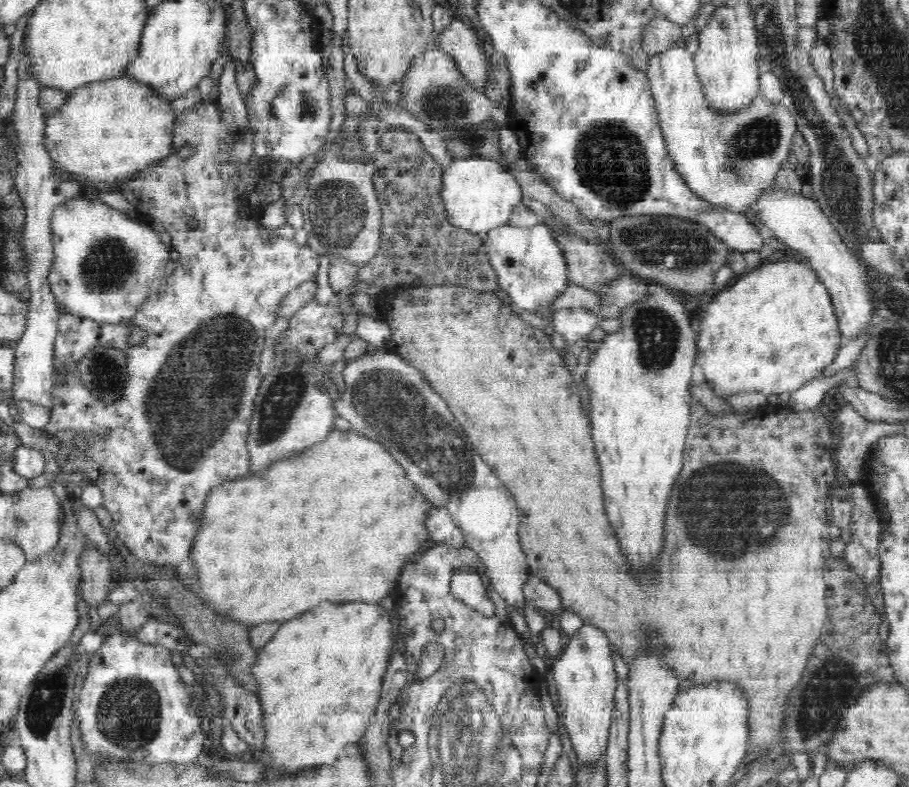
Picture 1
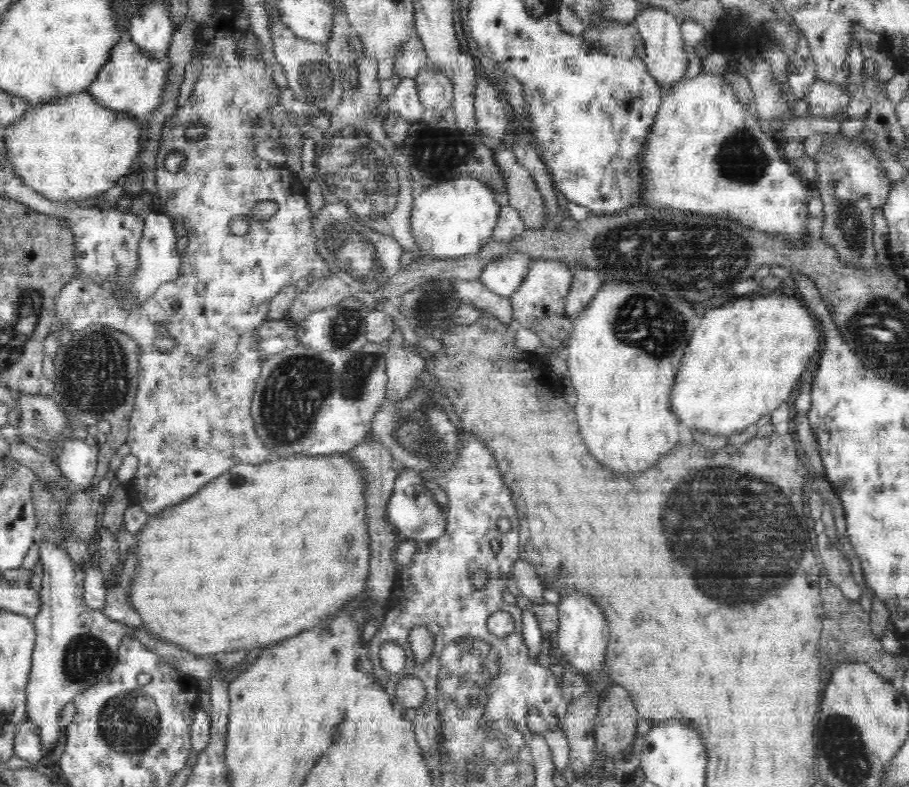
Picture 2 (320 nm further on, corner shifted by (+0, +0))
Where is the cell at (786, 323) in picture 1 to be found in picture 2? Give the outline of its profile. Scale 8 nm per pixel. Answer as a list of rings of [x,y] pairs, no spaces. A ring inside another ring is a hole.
[[[758,296],[728,302],[720,308],[709,310],[701,317],[700,324],[694,329],[685,351],[680,370],[672,390],[672,409],[674,416],[686,428],[703,431],[712,436],[732,436],[746,430],[768,412],[776,410],[791,398],[794,386],[800,382],[800,374],[810,364],[810,358],[820,348],[820,328],[796,298],[788,296]]]

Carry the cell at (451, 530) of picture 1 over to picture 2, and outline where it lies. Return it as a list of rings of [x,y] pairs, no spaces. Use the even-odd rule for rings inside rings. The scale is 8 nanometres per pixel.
[[[404,467],[402,472],[397,474],[386,512],[387,519],[395,526],[397,534],[404,536],[407,540],[430,544],[445,534],[447,515],[442,512],[442,508],[436,502],[430,488],[426,486],[423,477],[420,471]]]

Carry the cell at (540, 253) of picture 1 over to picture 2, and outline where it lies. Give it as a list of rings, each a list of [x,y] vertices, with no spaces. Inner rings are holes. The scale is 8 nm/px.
[[[508,253],[484,267],[479,282],[490,292],[509,298],[526,280],[530,264],[534,264],[534,257],[526,253]]]

